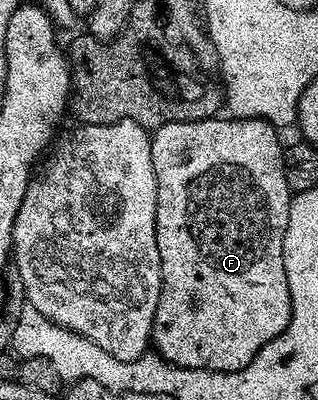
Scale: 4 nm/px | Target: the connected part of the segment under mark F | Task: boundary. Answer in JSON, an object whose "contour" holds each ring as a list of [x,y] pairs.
{"contour":[[[232,117],[200,119],[190,123],[168,123],[156,128],[151,135],[151,161],[155,165],[157,182],[157,244],[161,258],[161,292],[159,305],[153,318],[151,347],[168,363],[191,369],[208,371],[238,371],[275,337],[287,329],[293,316],[291,289],[287,285],[287,269],[283,269],[283,237],[287,233],[289,200],[291,192],[287,185],[284,150],[277,151],[278,128],[262,119],[235,119]]]}

